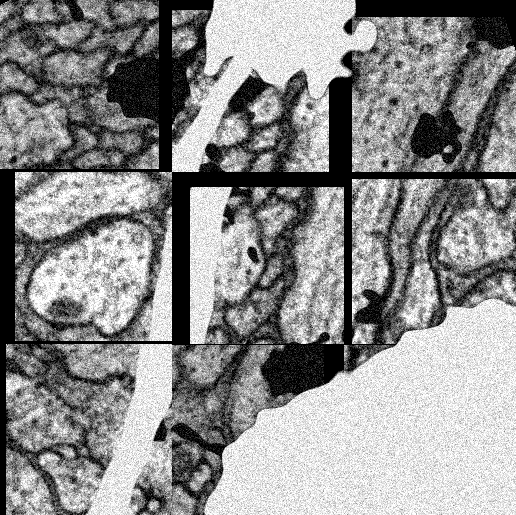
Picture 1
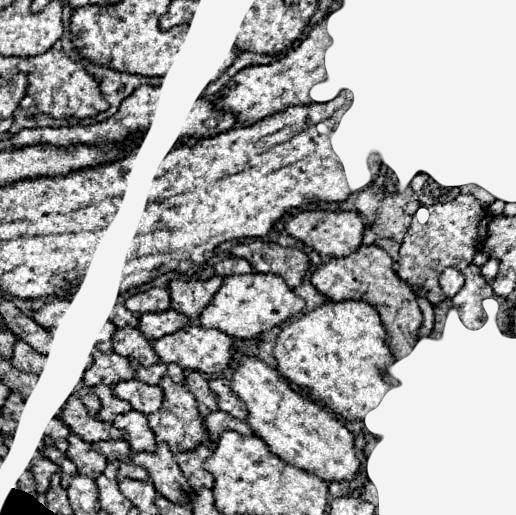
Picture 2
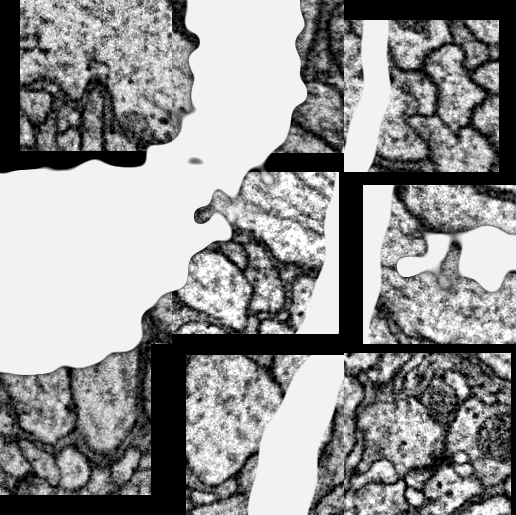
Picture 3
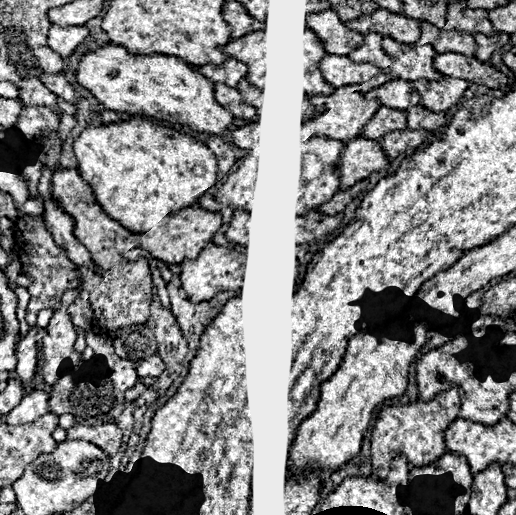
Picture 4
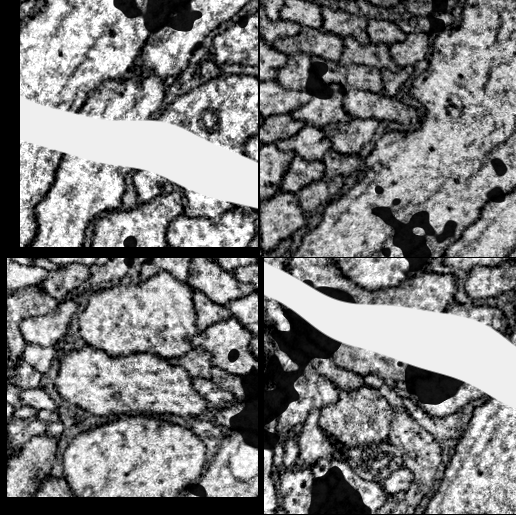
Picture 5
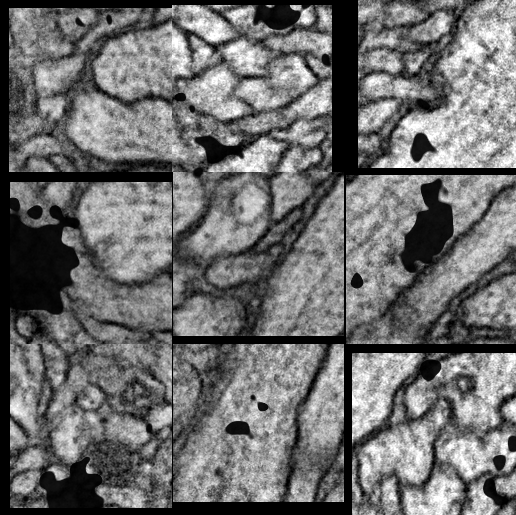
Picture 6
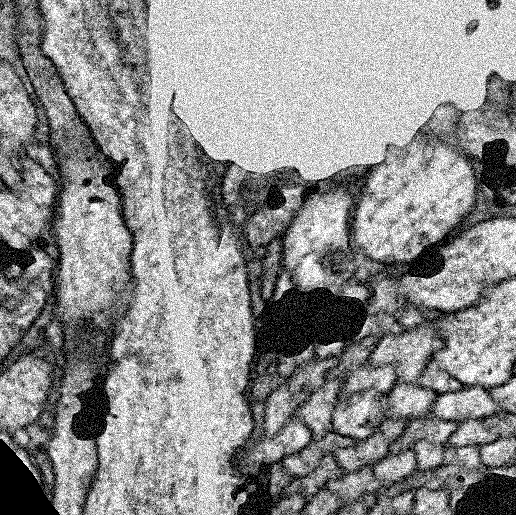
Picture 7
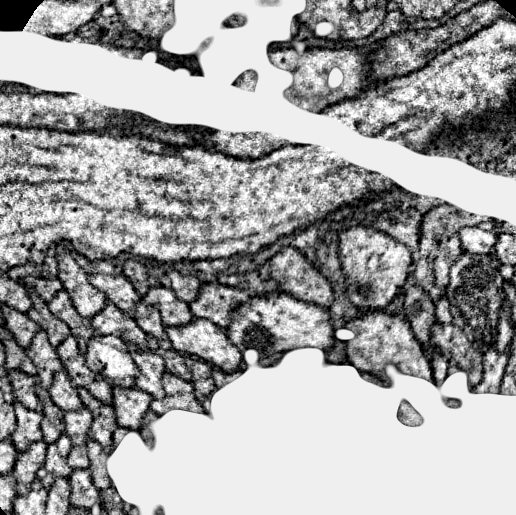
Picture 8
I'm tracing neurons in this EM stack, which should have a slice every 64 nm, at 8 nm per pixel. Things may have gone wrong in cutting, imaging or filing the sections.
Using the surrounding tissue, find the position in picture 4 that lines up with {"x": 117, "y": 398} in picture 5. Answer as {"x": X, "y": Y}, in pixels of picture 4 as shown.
{"x": 133, "y": 97}

